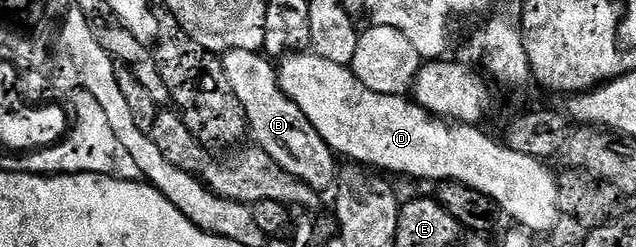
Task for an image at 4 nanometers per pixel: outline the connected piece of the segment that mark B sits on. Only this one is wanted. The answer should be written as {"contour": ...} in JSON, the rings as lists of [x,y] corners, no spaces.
{"contour":[[[247,49],[226,51],[223,55],[225,76],[227,81],[231,81],[231,89],[235,89],[235,97],[239,97],[243,105],[248,134],[253,134],[252,142],[265,151],[271,161],[287,169],[291,177],[303,181],[319,193],[325,193],[339,179],[335,152],[329,148],[327,141],[323,141],[323,137],[319,137],[311,121],[303,117],[303,109],[299,109],[299,105],[295,105],[295,101],[281,91],[277,67],[268,62],[272,63],[264,54]]]}

